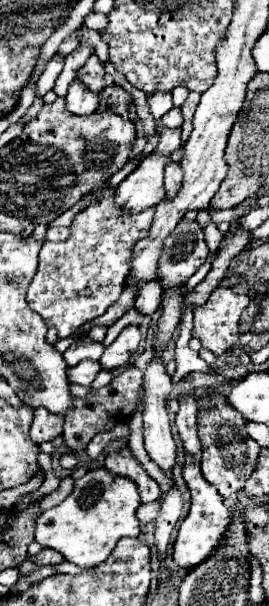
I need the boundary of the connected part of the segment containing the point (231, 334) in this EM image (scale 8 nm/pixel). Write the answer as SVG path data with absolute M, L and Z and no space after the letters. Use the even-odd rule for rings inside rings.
M216 288L204 308L194 310L192 336L202 342L214 356L224 354L240 338L238 320L250 300L230 288Z

